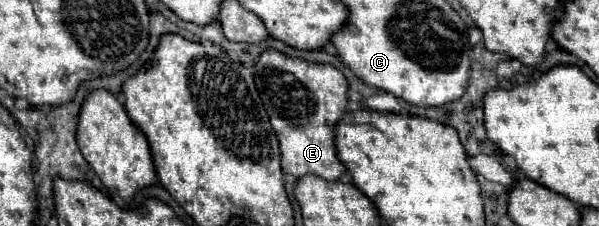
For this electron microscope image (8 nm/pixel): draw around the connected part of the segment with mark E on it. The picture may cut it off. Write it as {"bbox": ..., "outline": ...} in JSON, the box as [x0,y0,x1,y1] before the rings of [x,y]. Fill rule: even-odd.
{"bbox":[254,48,348,180],"outline":[[[270,48],[254,64],[254,84],[280,142],[282,170],[294,178],[314,174],[326,180],[338,180],[346,168],[336,156],[332,126],[348,112],[348,84],[344,74],[334,66],[292,58]]]}

